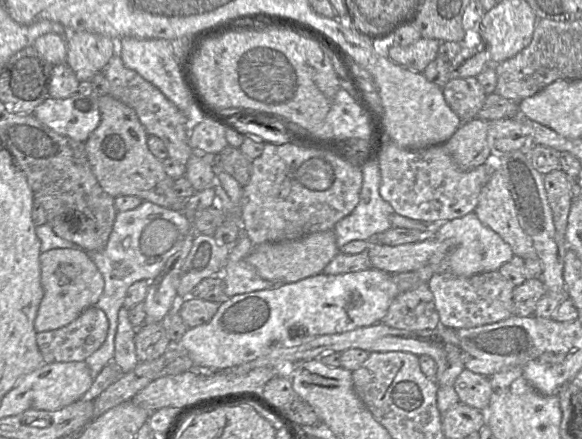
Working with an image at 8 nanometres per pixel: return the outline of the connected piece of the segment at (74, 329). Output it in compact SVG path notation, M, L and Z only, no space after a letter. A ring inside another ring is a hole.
M95 306L56 330L37 333L37 344L47 364L85 361L105 342L109 321Z

